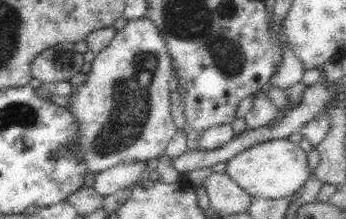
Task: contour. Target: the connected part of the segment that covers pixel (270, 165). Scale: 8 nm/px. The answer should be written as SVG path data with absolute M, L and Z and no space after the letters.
M272 139L259 142L234 156L228 163L226 174L252 198L286 198L302 188L309 178L307 152L288 139Z

